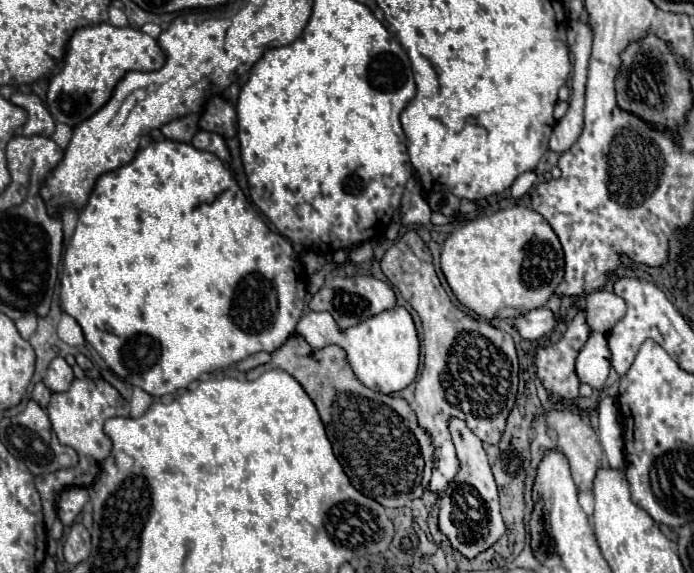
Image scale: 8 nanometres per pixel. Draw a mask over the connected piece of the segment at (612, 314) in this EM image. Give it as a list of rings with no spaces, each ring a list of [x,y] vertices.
[[[595,291],[587,297],[579,299],[577,305],[587,313],[587,323],[593,331],[607,333],[623,315],[625,315],[625,301],[609,291]]]

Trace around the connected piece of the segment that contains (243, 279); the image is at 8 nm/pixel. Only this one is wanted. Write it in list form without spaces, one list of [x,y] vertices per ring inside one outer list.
[[[165,139],[147,145],[141,153],[135,155],[131,163],[99,177],[87,205],[79,213],[77,229],[65,249],[59,299],[61,309],[81,325],[87,343],[93,345],[93,349],[101,355],[101,359],[113,373],[117,373],[131,385],[141,387],[153,397],[163,397],[177,393],[179,389],[187,389],[189,383],[201,377],[201,373],[213,373],[217,369],[229,367],[259,351],[273,353],[275,349],[279,349],[289,339],[289,335],[295,333],[297,321],[303,315],[303,299],[307,295],[305,281],[305,269],[295,255],[291,243],[277,231],[269,229],[269,225],[259,217],[255,207],[243,195],[231,171],[227,171],[225,165],[209,151],[199,151],[189,143]]]

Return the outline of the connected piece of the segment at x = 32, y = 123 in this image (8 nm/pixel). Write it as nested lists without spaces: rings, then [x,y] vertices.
[[[15,91],[9,99],[13,105],[21,107],[27,111],[27,123],[23,127],[23,133],[29,135],[43,135],[43,137],[51,137],[55,131],[55,123],[53,117],[49,115],[47,107],[43,105],[43,101],[37,95],[25,95]]]

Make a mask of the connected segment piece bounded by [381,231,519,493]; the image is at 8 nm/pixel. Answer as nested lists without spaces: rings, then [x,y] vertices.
[[[407,231],[395,241],[381,259],[381,271],[401,291],[405,301],[417,311],[423,325],[423,371],[417,379],[415,401],[419,425],[433,435],[435,467],[431,477],[431,491],[441,493],[459,469],[455,447],[447,431],[447,419],[459,417],[473,433],[487,445],[497,445],[507,425],[507,417],[515,405],[519,385],[519,361],[513,337],[489,321],[465,317],[447,297],[435,267],[433,255],[415,231]]]

